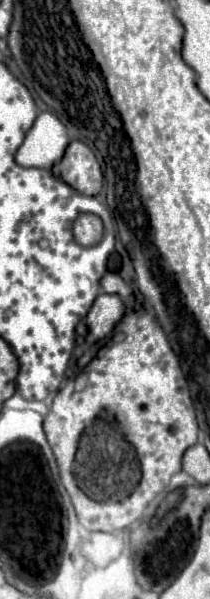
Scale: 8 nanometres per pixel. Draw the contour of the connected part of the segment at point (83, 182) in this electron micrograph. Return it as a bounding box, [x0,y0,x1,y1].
[53,141,103,195]

